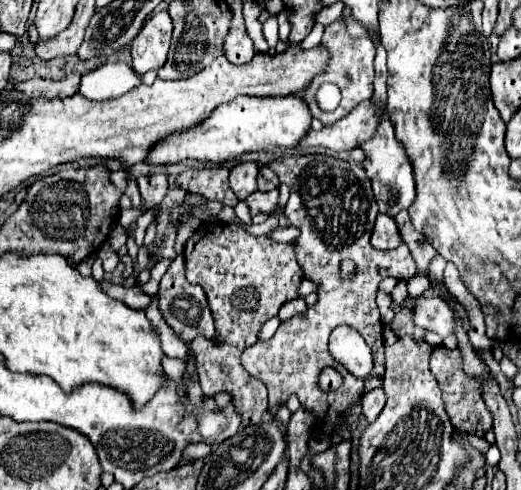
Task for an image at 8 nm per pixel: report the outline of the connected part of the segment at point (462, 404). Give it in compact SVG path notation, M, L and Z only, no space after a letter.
M436 347L430 359L430 371L442 387L444 405L450 421L456 429L472 433L476 429L480 407L476 407L478 391L474 383L464 375L460 359L450 359L450 351Z

